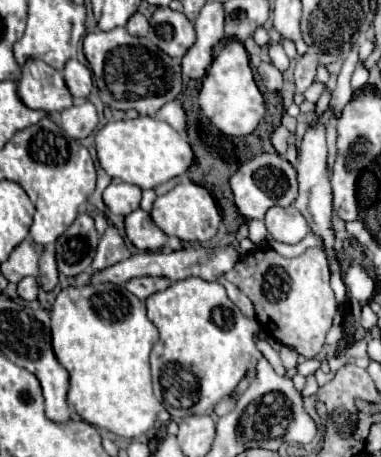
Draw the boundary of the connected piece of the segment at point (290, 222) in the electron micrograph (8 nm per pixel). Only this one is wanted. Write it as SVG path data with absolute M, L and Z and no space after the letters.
M295 206L269 208L265 214L265 226L271 238L283 244L297 244L309 234L309 226Z

